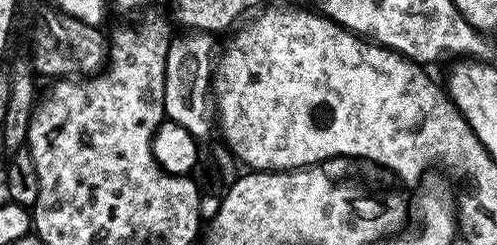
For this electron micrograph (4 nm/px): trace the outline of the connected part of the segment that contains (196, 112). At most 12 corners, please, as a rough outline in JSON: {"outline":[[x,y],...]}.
{"outline":[[190,30],[165,58],[165,117],[203,140],[214,130],[218,45]]}

